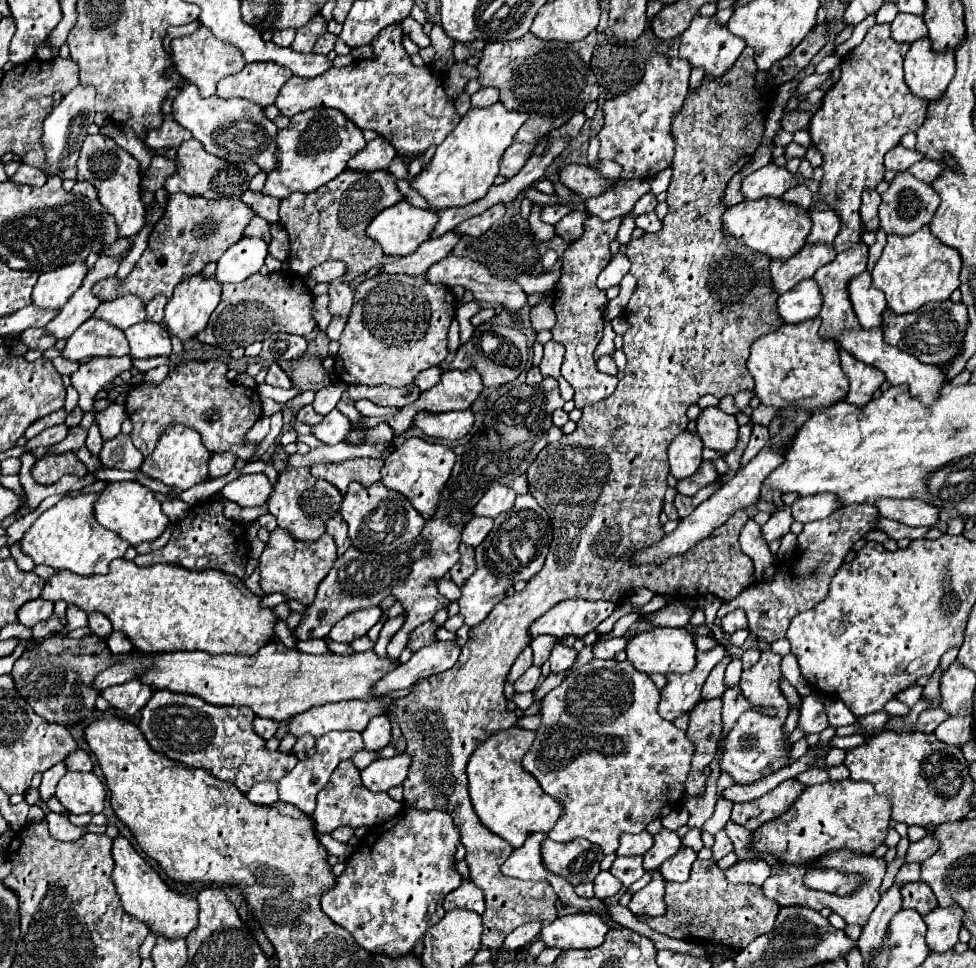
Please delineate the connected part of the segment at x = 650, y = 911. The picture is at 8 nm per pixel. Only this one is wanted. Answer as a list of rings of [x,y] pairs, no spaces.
[[[652,872],[652,882],[632,896],[632,902],[628,906],[630,912],[636,916],[662,916],[666,912],[666,904],[662,902],[662,882],[664,880],[660,872]]]

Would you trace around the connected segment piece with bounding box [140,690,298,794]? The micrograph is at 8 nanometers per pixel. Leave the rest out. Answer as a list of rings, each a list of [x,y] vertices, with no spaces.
[[[158,690],[142,708],[140,730],[154,750],[186,766],[210,770],[218,780],[232,782],[246,794],[252,784],[280,780],[298,764],[298,758],[290,752],[270,752],[266,740],[254,732],[252,720],[250,708],[214,708],[196,696]]]

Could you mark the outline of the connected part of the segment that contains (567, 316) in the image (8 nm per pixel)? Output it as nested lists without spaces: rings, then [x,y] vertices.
[[[592,216],[586,222],[586,232],[582,238],[574,244],[570,244],[562,256],[562,276],[554,290],[554,310],[556,310],[556,326],[552,330],[552,340],[566,346],[566,356],[562,364],[562,376],[570,382],[574,388],[574,404],[576,408],[582,408],[588,402],[598,402],[606,396],[610,396],[616,390],[618,378],[598,372],[594,350],[598,342],[602,340],[602,324],[604,324],[604,306],[608,302],[606,292],[598,290],[596,278],[598,272],[606,266],[606,260],[610,260],[610,242],[616,238],[620,228],[620,218],[614,220],[600,220],[598,216]]]

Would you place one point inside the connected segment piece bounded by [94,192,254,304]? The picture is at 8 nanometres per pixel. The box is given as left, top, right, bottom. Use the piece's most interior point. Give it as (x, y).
(193, 231)

